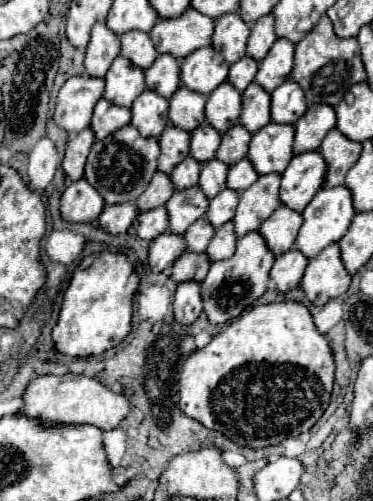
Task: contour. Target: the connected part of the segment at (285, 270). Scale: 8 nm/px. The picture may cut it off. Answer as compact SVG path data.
M295 248L281 254L271 268L271 280L277 286L277 290L289 292L291 288L295 288L303 278L307 262L309 258L303 258L303 254L299 254L299 250Z

